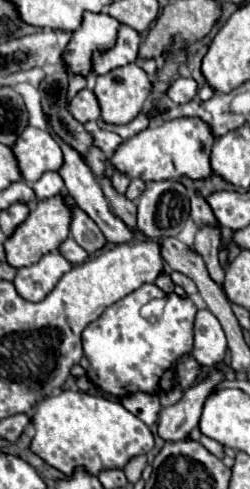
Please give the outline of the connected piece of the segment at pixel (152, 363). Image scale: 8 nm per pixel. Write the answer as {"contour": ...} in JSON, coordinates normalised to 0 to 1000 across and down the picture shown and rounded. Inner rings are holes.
{"contour":[[[572,581],[508,609],[436,626],[332,675],[340,728],[324,748],[380,789],[468,814],[532,798],[668,802],[684,798],[684,777],[652,773],[660,761],[700,748],[724,724],[764,724],[772,716],[780,638],[788,630],[756,609],[716,609],[708,601],[672,609],[620,581]]]}

